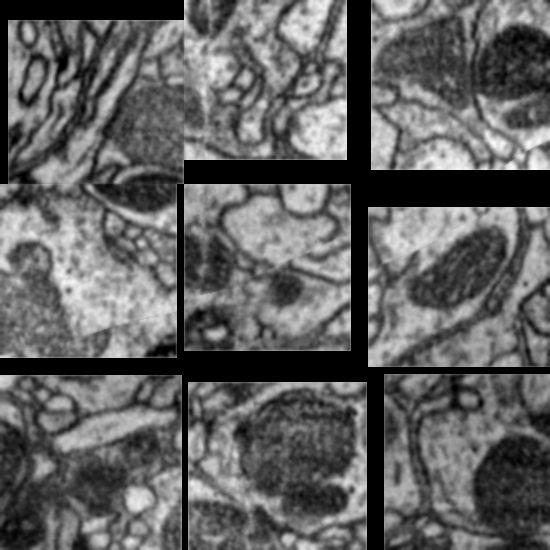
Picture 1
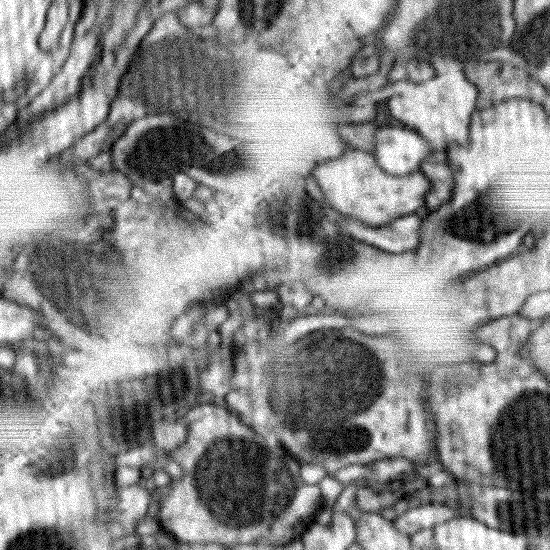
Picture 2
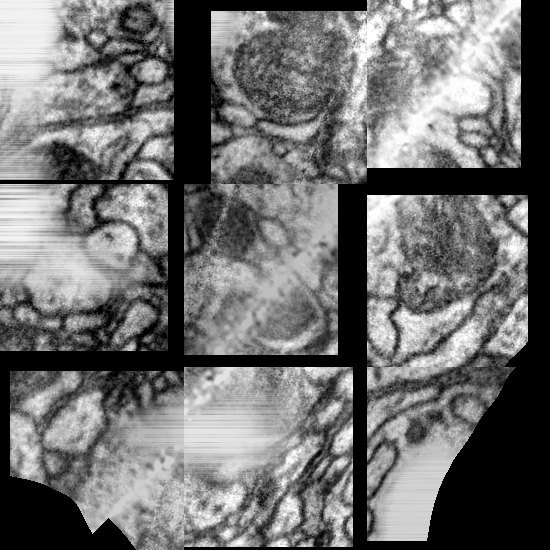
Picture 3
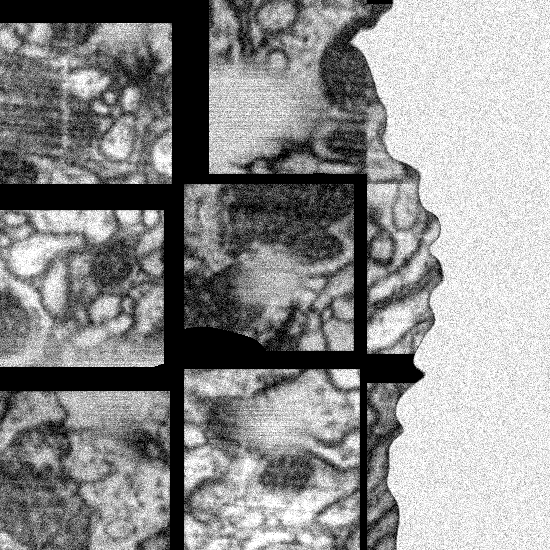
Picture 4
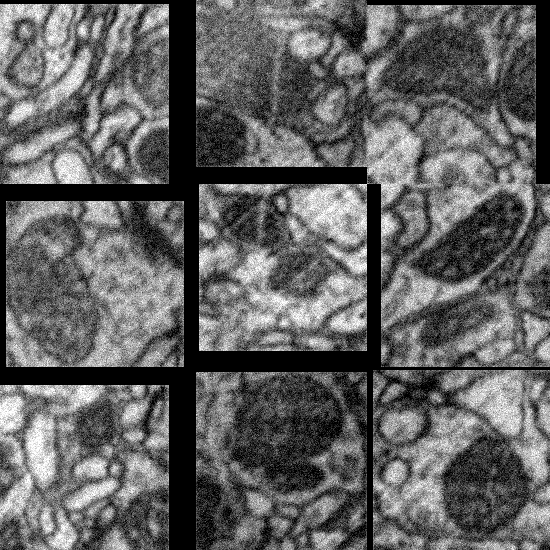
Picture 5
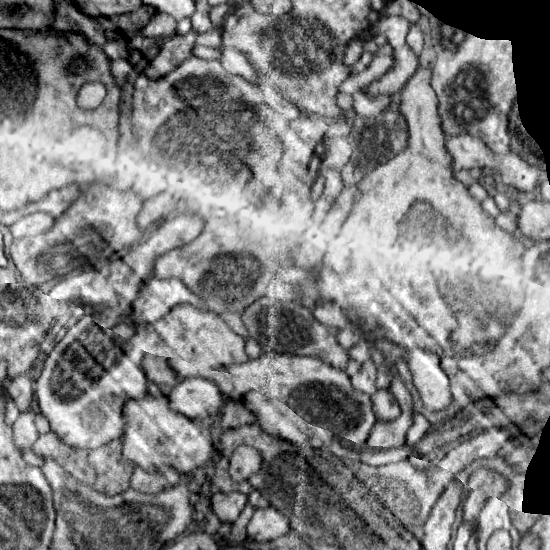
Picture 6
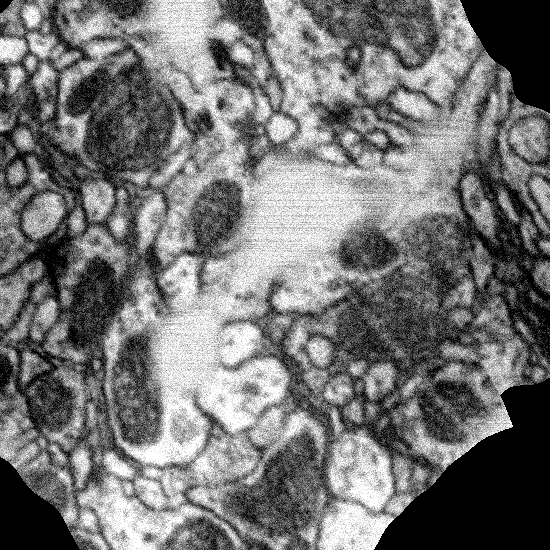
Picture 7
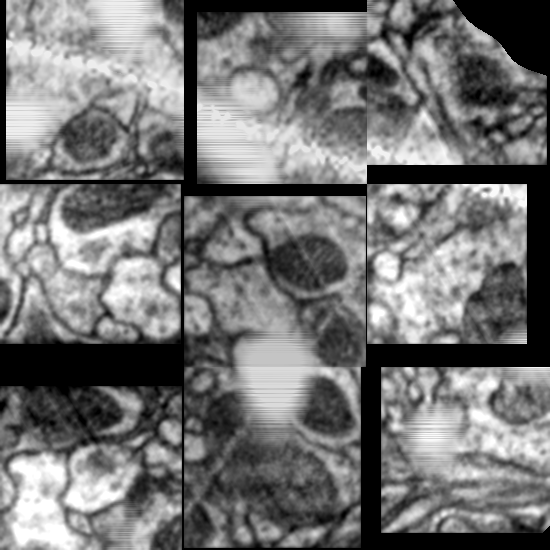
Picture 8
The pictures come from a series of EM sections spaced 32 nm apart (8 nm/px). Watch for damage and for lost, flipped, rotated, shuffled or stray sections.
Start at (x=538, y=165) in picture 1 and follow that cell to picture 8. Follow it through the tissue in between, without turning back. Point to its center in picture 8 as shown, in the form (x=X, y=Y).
(x=20, y=239)

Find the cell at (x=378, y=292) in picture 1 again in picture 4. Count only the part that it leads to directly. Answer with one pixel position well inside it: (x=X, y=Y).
(x=355, y=452)

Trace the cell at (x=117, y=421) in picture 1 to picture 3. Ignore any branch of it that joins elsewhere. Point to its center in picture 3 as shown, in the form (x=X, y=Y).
(x=471, y=96)

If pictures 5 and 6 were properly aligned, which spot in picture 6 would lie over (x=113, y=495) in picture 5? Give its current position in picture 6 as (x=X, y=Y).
(x=350, y=74)

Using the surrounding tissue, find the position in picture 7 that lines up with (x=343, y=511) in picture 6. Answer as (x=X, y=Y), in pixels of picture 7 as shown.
(x=425, y=313)

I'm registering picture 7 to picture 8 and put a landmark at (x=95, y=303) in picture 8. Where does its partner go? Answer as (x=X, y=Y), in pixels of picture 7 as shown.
(x=233, y=440)

